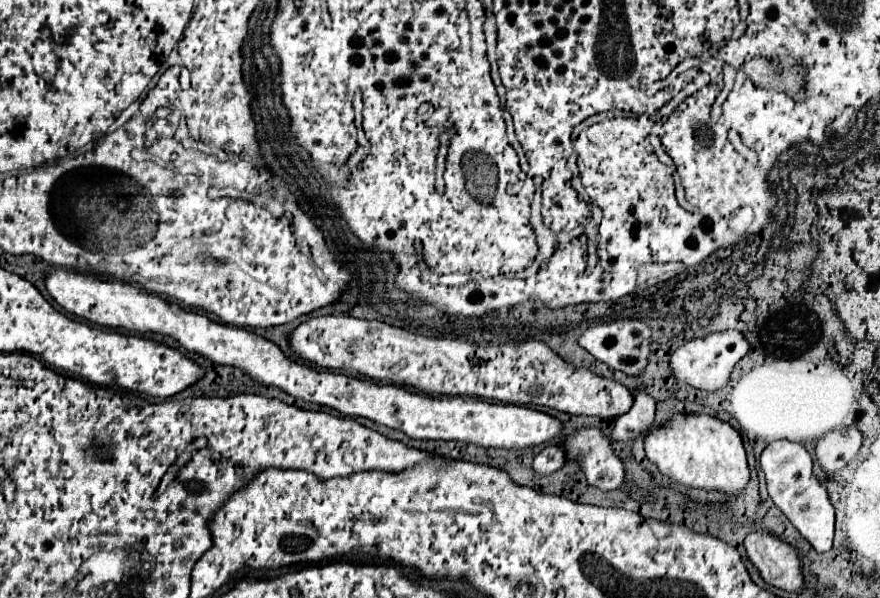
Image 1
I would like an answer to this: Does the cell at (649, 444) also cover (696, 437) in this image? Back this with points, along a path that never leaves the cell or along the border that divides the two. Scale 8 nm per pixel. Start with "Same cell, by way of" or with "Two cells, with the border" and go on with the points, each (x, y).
Same cell, by way of (674, 449)

